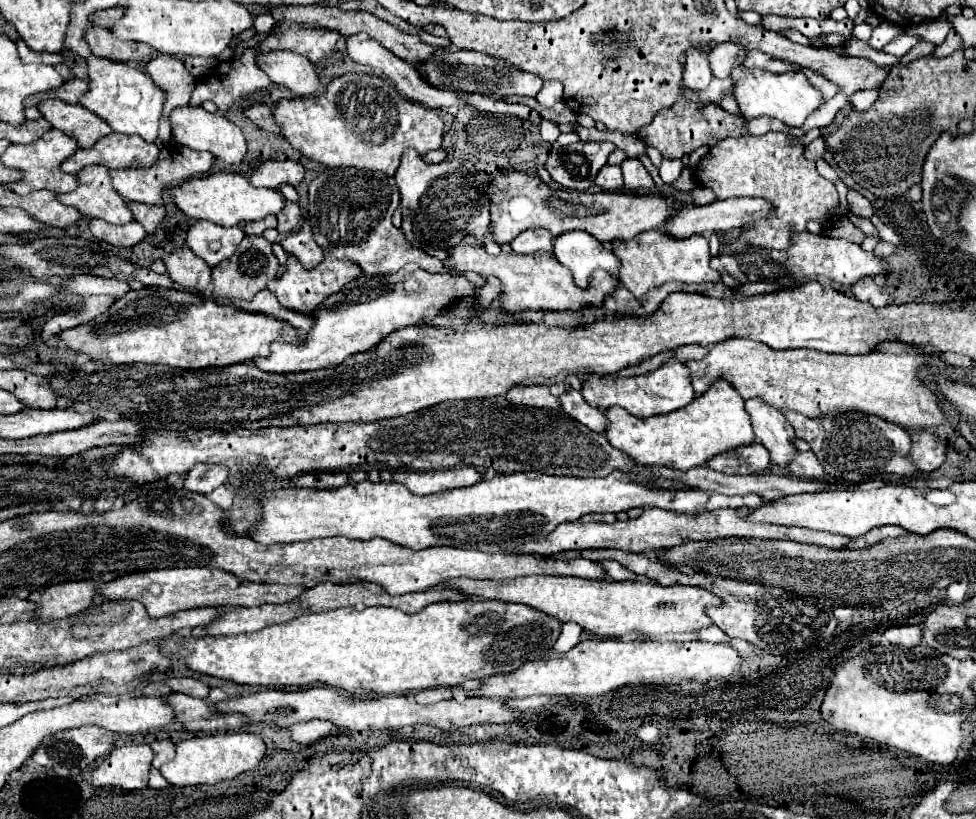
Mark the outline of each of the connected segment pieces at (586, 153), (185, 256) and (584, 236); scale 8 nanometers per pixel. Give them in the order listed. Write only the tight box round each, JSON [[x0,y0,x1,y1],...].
[[544,142,614,192],[164,246,212,290],[554,232,620,288]]

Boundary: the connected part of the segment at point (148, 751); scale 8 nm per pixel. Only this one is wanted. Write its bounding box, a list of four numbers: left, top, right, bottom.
[92,744,152,790]

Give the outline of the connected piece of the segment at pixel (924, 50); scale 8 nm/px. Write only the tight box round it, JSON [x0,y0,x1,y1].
[902,42,930,66]

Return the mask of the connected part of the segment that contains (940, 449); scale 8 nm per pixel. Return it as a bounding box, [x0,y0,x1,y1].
[912,430,948,472]

